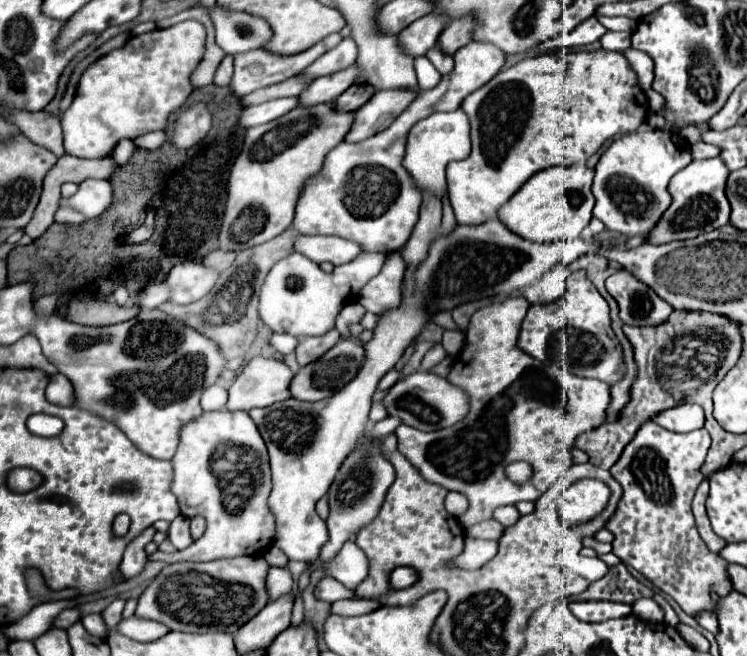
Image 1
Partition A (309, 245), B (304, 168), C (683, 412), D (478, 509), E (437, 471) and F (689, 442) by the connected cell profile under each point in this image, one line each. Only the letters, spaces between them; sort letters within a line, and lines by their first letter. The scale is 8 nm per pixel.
A
B
C
D E
F

